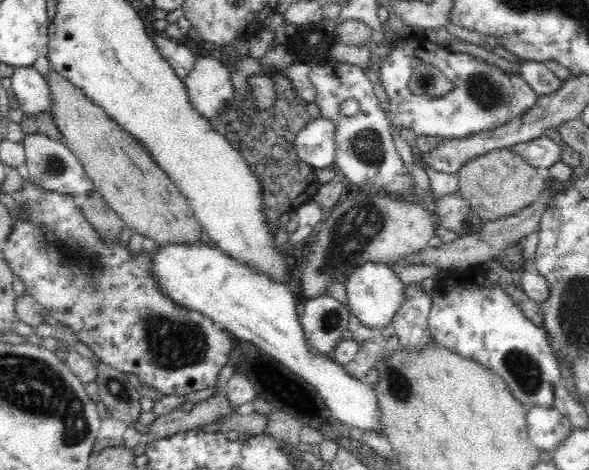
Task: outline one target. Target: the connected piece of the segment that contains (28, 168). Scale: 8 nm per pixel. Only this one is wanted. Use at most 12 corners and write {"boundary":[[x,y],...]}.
{"boundary":[[28,135],[23,171],[48,190],[94,190],[65,143]]}

